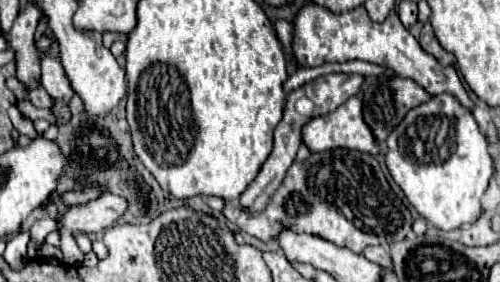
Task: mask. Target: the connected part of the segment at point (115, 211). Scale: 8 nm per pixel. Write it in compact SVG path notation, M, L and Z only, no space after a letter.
M103 193L101 197L87 201L85 205L73 205L59 221L57 231L61 235L61 253L65 265L81 265L84 254L75 241L77 231L105 231L127 209L127 201L119 195Z

